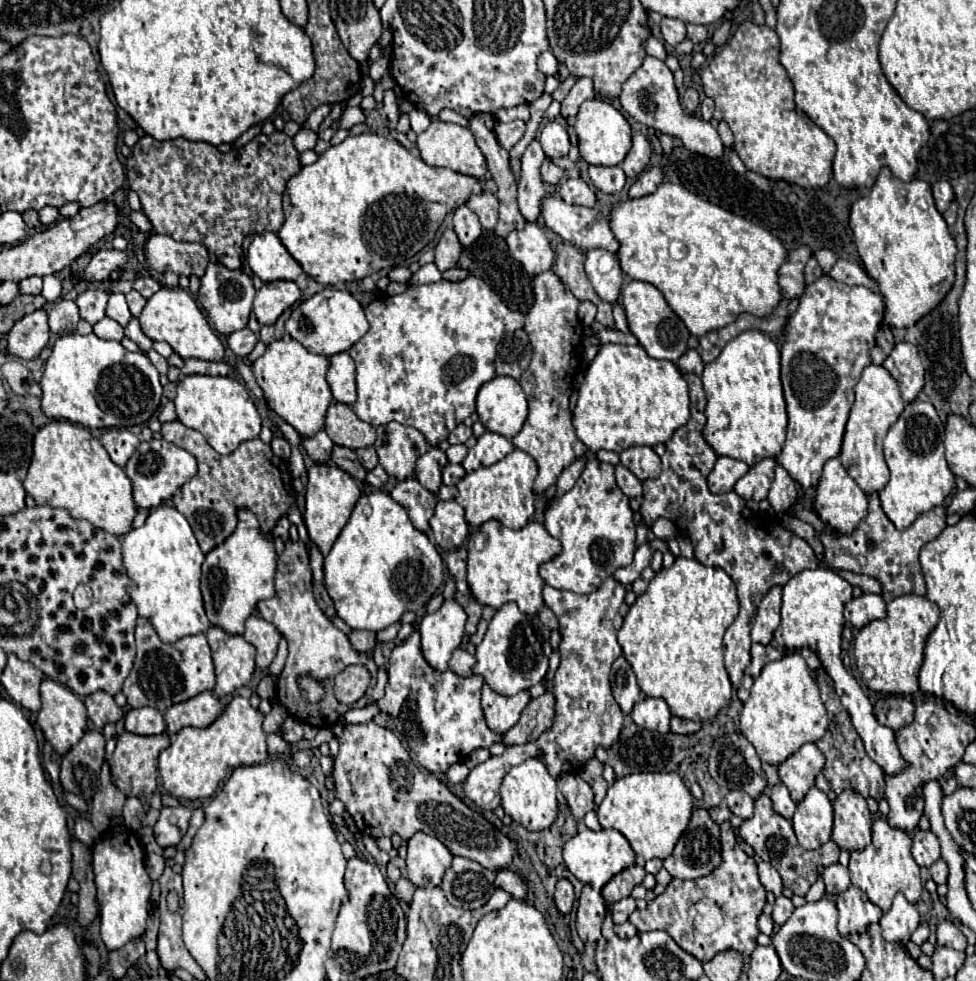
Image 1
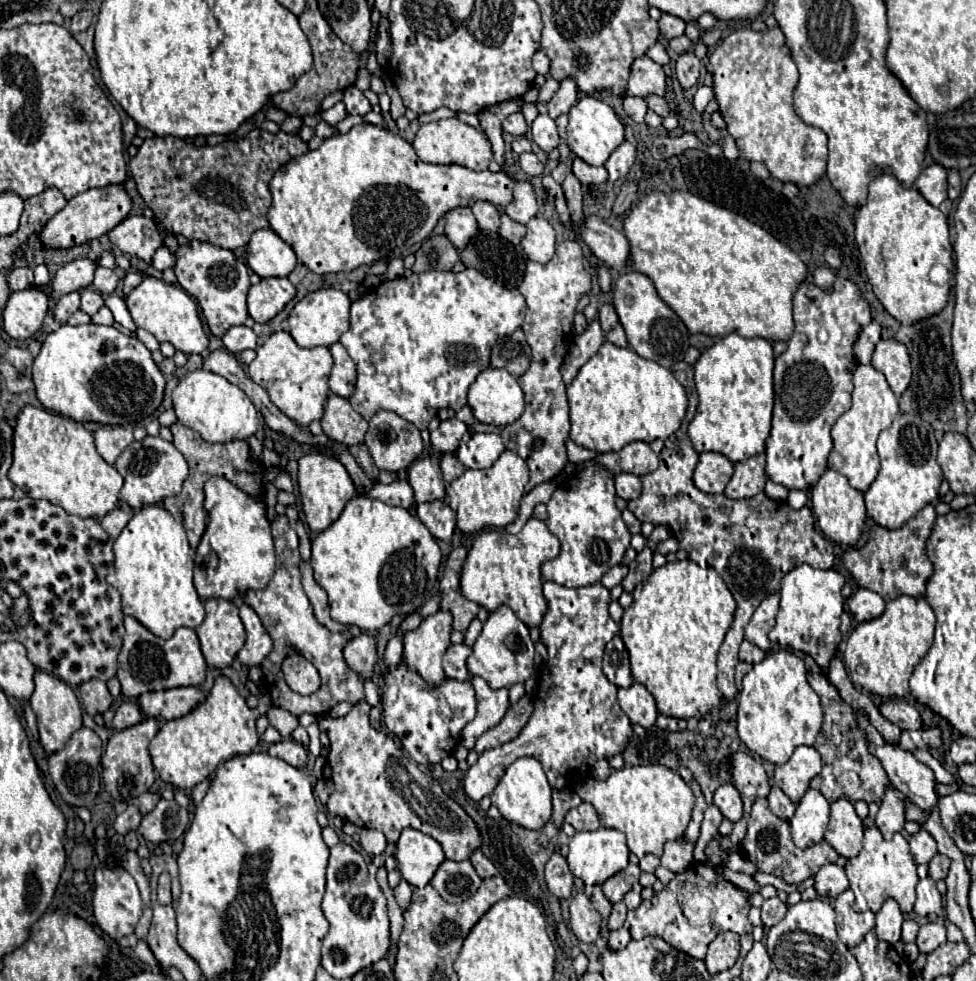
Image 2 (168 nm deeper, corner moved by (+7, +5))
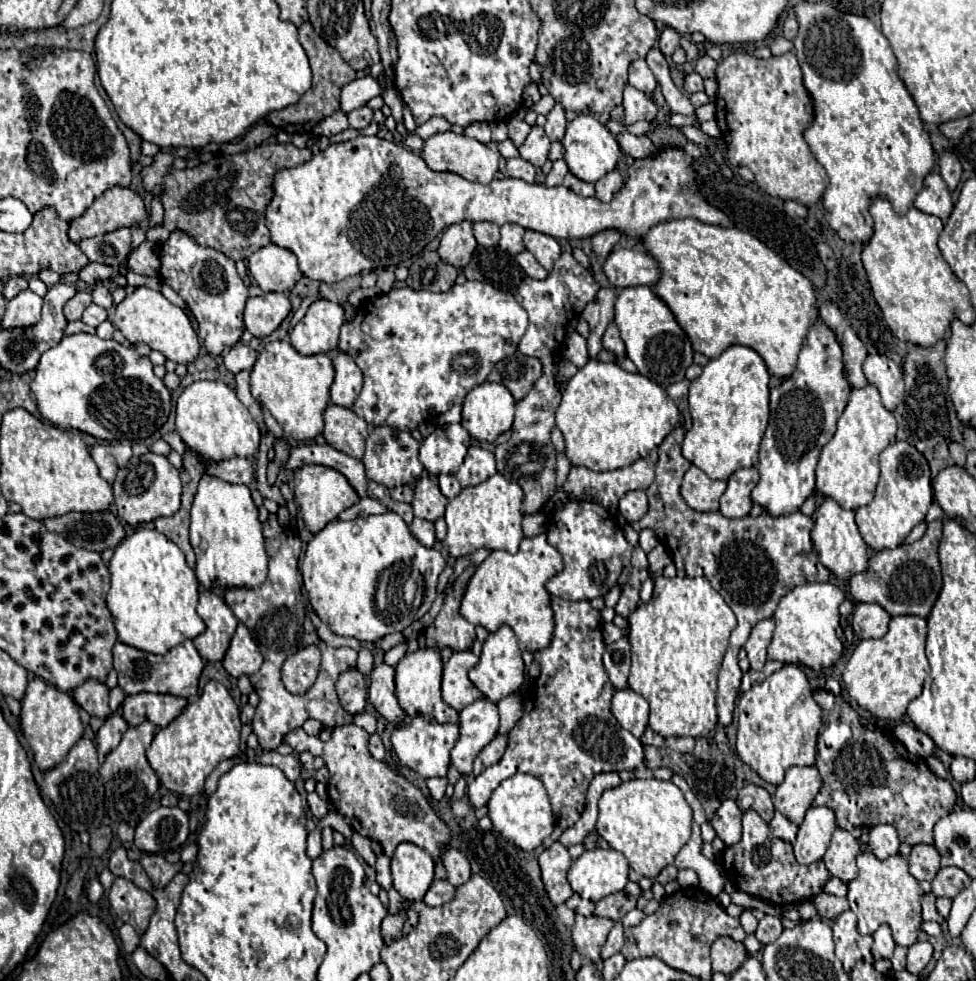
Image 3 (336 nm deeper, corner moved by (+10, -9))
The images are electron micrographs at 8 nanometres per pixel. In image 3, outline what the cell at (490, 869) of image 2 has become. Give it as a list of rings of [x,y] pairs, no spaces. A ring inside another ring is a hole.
[[[446,846],[440,854],[440,860],[448,872],[448,882],[452,886],[460,886],[460,882],[466,882],[470,878],[470,862],[464,854],[460,854],[456,848]]]

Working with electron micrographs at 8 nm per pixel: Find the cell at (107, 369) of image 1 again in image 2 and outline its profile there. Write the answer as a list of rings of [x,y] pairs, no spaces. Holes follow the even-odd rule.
[[[63,324],[59,330],[47,334],[39,356],[33,362],[33,382],[39,402],[61,416],[73,418],[77,422],[101,422],[101,424],[137,424],[151,416],[161,400],[165,378],[151,358],[151,352],[135,336],[123,336],[113,326]]]

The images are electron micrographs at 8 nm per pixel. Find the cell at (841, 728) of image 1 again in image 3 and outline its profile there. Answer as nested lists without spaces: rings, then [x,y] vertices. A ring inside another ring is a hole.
[[[818,688],[818,690],[814,690],[814,698],[816,698],[816,702],[818,702],[820,706],[822,706],[822,710],[824,710],[824,722],[842,722],[842,724],[848,724],[848,726],[850,726],[850,730],[852,730],[852,738],[850,738],[850,740],[848,740],[848,742],[846,742],[846,744],[842,746],[842,750],[840,750],[840,754],[838,754],[838,756],[836,756],[836,758],[834,758],[832,762],[816,762],[816,768],[818,768],[818,772],[820,772],[820,776],[822,776],[822,790],[820,790],[820,794],[816,796],[816,800],[814,800],[814,806],[826,806],[826,808],[832,808],[832,810],[836,812],[836,824],[838,824],[840,828],[844,828],[844,830],[848,830],[848,832],[850,832],[852,828],[856,828],[856,826],[860,826],[860,828],[872,828],[872,826],[878,826],[878,824],[892,824],[892,826],[894,826],[894,828],[898,830],[898,836],[900,836],[900,842],[906,842],[906,844],[910,844],[910,846],[914,846],[914,844],[932,844],[932,842],[934,842],[934,834],[932,834],[932,828],[934,828],[934,824],[936,824],[936,822],[940,820],[940,818],[944,818],[944,816],[948,816],[948,814],[952,812],[952,806],[954,806],[954,802],[956,802],[956,792],[954,792],[954,788],[952,788],[952,784],[950,784],[948,780],[944,780],[944,778],[938,778],[938,776],[936,776],[936,774],[934,774],[934,772],[932,772],[932,770],[928,768],[928,764],[926,764],[926,760],[924,760],[924,758],[920,758],[920,756],[916,756],[916,754],[912,754],[912,752],[908,752],[908,750],[906,750],[906,748],[904,748],[904,746],[902,746],[902,744],[900,744],[900,742],[898,742],[898,740],[896,740],[896,738],[892,736],[892,730],[886,730],[886,728],[882,728],[882,730],[880,730],[880,728],[878,728],[876,724],[870,724],[870,726],[864,726],[864,724],[860,722],[860,718],[862,718],[862,716],[860,716],[860,714],[858,714],[858,712],[856,712],[856,710],[854,710],[854,708],[852,708],[852,706],[850,706],[850,704],[848,704],[848,702],[846,702],[844,698],[842,698],[842,696],[834,696],[834,694],[830,694],[830,692],[826,692],[826,690],[822,690],[822,688]],[[886,742],[898,742],[898,754],[892,754],[892,756],[890,756],[890,754],[882,754],[882,746],[884,746]]]

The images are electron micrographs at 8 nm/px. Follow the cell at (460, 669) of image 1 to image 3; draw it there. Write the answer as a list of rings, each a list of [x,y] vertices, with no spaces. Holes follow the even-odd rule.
[[[472,650],[454,652],[444,666],[442,674],[442,698],[448,706],[460,712],[464,706],[480,700],[484,694],[470,682],[468,672],[478,664],[478,656]]]

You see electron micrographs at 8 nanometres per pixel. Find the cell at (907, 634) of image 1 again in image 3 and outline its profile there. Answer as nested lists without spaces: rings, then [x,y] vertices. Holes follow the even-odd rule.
[[[896,616],[890,620],[890,630],[884,638],[862,640],[842,672],[850,700],[862,710],[868,710],[874,718],[900,720],[906,714],[908,702],[922,692],[922,684],[930,674],[924,644],[926,620],[918,616]]]

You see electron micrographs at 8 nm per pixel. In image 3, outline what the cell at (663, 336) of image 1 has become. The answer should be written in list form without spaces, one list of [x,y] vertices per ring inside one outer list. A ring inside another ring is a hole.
[[[634,286],[618,292],[616,300],[616,326],[620,328],[626,344],[628,358],[636,364],[638,372],[662,388],[684,378],[686,368],[692,364],[692,344],[686,332],[678,326],[672,310],[660,300],[650,286]]]

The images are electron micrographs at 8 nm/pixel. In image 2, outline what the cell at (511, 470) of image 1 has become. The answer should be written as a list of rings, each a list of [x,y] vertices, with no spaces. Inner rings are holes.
[[[505,450],[491,468],[465,470],[449,484],[449,506],[457,512],[457,528],[463,532],[477,532],[481,528],[505,528],[515,522],[527,480],[527,462],[511,450]]]

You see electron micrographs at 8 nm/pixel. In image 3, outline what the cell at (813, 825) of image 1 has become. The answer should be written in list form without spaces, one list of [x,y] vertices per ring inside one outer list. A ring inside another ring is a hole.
[[[812,806],[794,842],[794,854],[800,864],[812,864],[824,856],[836,830],[834,812],[826,806]]]

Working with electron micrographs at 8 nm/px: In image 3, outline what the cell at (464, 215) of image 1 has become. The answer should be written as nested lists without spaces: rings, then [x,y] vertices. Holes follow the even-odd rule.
[[[464,220],[444,230],[438,254],[444,262],[462,270],[464,266],[468,266],[474,250],[476,250],[476,238],[472,232],[472,222]]]

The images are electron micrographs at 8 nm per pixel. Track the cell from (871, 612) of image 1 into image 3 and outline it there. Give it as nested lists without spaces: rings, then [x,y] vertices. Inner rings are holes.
[[[858,604],[852,614],[852,628],[858,638],[882,638],[888,632],[890,614],[880,604]]]

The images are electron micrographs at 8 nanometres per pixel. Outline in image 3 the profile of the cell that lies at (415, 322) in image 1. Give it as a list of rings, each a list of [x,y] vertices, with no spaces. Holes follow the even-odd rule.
[[[464,282],[444,294],[400,288],[382,294],[358,310],[352,322],[340,328],[338,350],[350,354],[364,372],[364,388],[352,410],[370,426],[390,426],[398,430],[416,428],[420,422],[444,414],[452,404],[462,402],[466,394],[486,382],[494,364],[516,352],[520,338],[528,328],[528,314],[508,292],[496,290],[484,282]]]

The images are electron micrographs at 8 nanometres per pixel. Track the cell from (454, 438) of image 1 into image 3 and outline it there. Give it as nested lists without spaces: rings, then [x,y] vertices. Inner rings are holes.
[[[462,424],[436,428],[420,446],[420,462],[430,474],[456,474],[470,446],[470,434]]]

